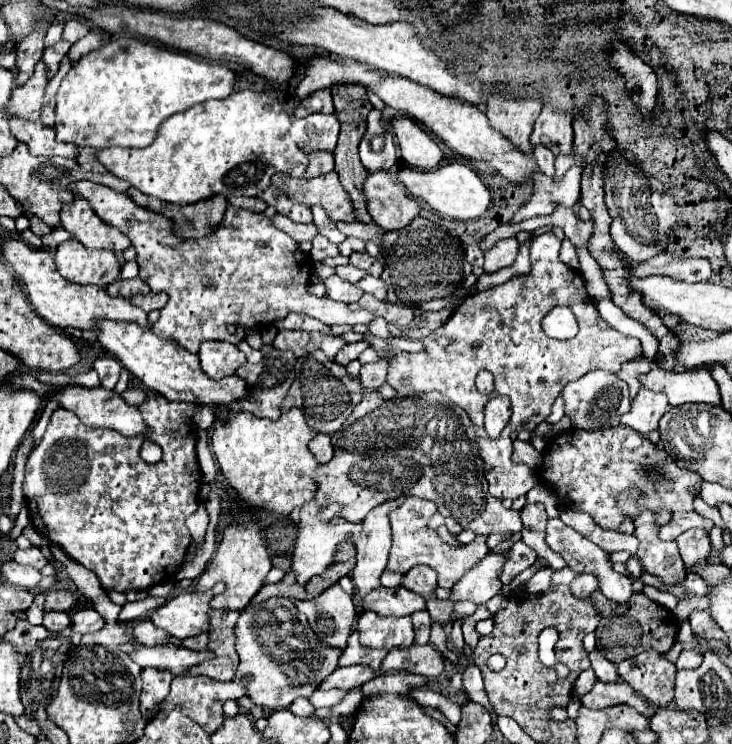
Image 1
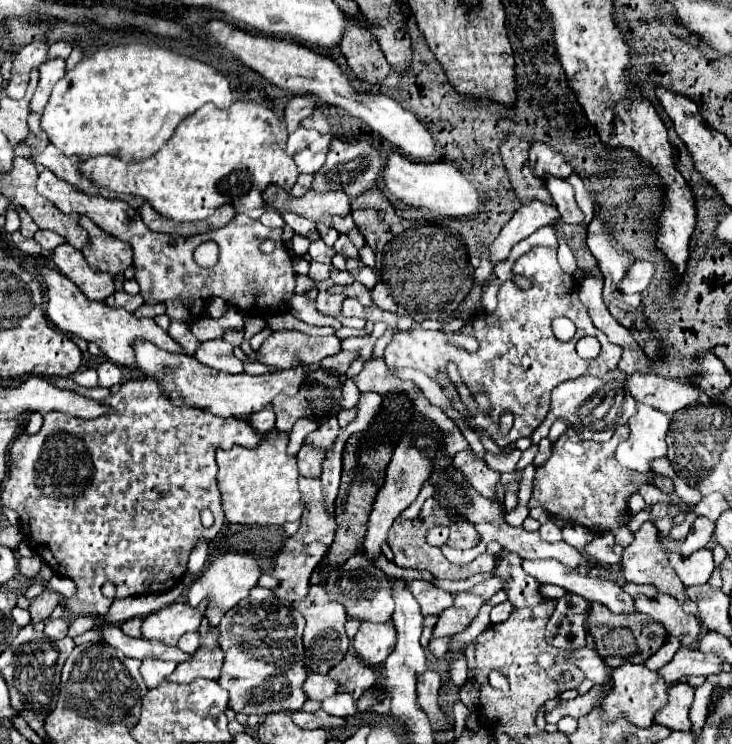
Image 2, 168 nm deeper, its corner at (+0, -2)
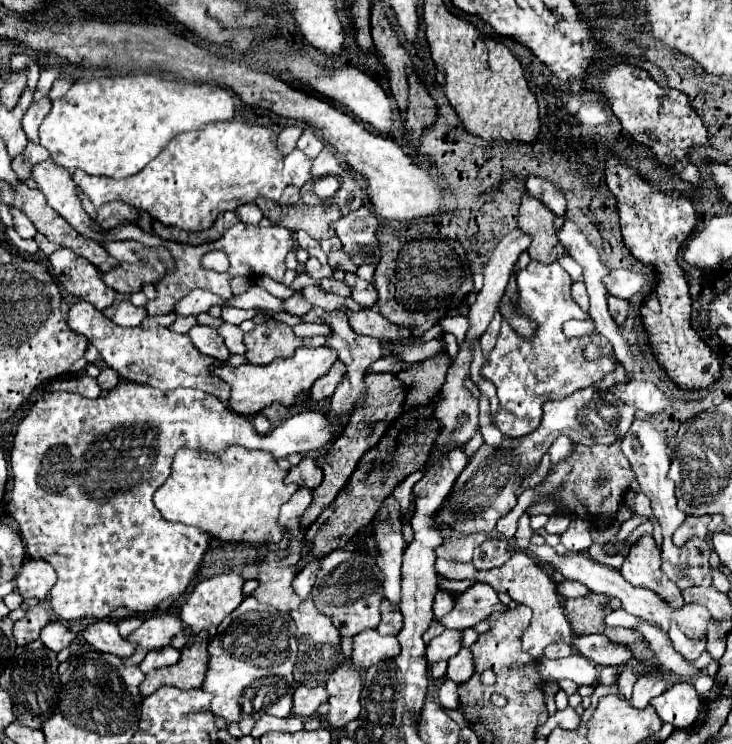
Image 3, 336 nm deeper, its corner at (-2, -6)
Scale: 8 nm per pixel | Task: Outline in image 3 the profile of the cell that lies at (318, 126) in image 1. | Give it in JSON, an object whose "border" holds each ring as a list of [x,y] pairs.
{"border":[[[292,150],[286,158],[284,158],[284,174],[286,180],[294,186],[304,186],[310,178],[310,170],[312,170],[312,158],[308,158],[302,150]]]}

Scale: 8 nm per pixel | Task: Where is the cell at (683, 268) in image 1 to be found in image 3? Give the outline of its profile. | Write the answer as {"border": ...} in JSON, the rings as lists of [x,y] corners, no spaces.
{"border":[[[612,270],[606,278],[604,284],[608,288],[608,292],[616,298],[632,298],[636,292],[640,292],[646,284],[646,276],[644,274],[636,274],[632,270]]]}

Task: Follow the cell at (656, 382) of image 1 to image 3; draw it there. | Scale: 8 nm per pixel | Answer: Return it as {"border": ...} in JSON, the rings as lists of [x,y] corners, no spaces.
{"border":[[[628,380],[624,384],[614,386],[614,394],[630,404],[636,406],[638,410],[646,414],[658,414],[670,406],[670,400],[664,396],[664,392],[652,384],[652,382],[642,382],[642,380]]]}

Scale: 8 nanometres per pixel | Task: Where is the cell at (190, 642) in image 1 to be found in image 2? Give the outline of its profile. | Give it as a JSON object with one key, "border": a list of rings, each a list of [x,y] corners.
{"border":[[[188,632],[188,634],[184,634],[180,640],[178,640],[178,648],[182,650],[182,652],[188,652],[188,654],[194,654],[196,650],[198,650],[198,632]]]}

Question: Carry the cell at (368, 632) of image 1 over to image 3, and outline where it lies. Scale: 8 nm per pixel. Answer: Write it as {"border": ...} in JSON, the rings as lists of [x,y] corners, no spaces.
{"border":[[[364,630],[354,636],[352,662],[358,668],[370,668],[376,662],[394,658],[400,654],[400,644],[396,636],[382,636],[376,630]]]}

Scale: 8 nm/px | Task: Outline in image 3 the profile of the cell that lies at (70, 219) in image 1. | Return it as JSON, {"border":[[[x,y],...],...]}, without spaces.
{"border":[[[102,242],[106,252],[120,264],[102,276],[102,282],[116,292],[132,294],[138,292],[142,284],[156,282],[172,268],[172,256],[166,248],[146,248],[138,242]]]}

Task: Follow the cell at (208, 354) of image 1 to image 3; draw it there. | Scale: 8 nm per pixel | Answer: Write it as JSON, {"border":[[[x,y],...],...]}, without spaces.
{"border":[[[194,326],[188,332],[188,336],[190,336],[192,344],[200,350],[200,354],[210,356],[210,358],[220,360],[220,362],[226,362],[230,358],[230,352],[224,346],[224,340],[218,336],[216,328],[212,328],[212,326]]]}

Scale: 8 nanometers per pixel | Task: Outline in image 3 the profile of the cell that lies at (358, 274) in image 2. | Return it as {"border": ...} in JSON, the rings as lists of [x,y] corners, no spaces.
{"border":[[[346,274],[346,282],[352,288],[352,298],[362,306],[362,308],[370,308],[376,304],[378,294],[372,282],[364,282],[362,278],[358,278],[358,274]]]}

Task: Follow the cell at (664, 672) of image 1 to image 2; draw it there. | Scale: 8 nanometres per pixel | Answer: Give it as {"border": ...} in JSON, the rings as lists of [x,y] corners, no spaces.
{"border":[[[628,662],[612,672],[612,680],[614,680],[614,690],[600,704],[600,708],[604,712],[602,722],[608,724],[608,722],[614,722],[618,716],[624,716],[638,728],[652,726],[654,712],[666,704],[666,690],[668,690],[668,684],[662,682],[662,678],[658,678],[658,672],[648,670],[644,664]]]}

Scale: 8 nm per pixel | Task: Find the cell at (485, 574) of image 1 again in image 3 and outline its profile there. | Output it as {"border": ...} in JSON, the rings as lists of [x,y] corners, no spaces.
{"border":[[[444,628],[444,632],[440,636],[436,636],[428,644],[428,648],[426,648],[426,660],[430,664],[434,664],[438,660],[448,660],[448,658],[456,656],[458,650],[462,648],[462,634],[464,634],[464,630]]]}

